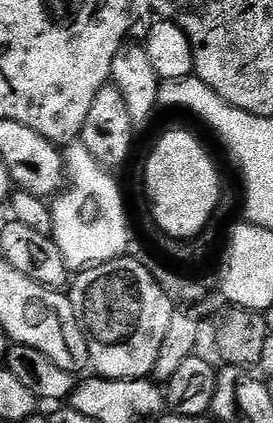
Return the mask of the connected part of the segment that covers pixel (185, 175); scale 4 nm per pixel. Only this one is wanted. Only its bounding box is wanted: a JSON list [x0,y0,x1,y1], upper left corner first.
[143,130,219,240]

